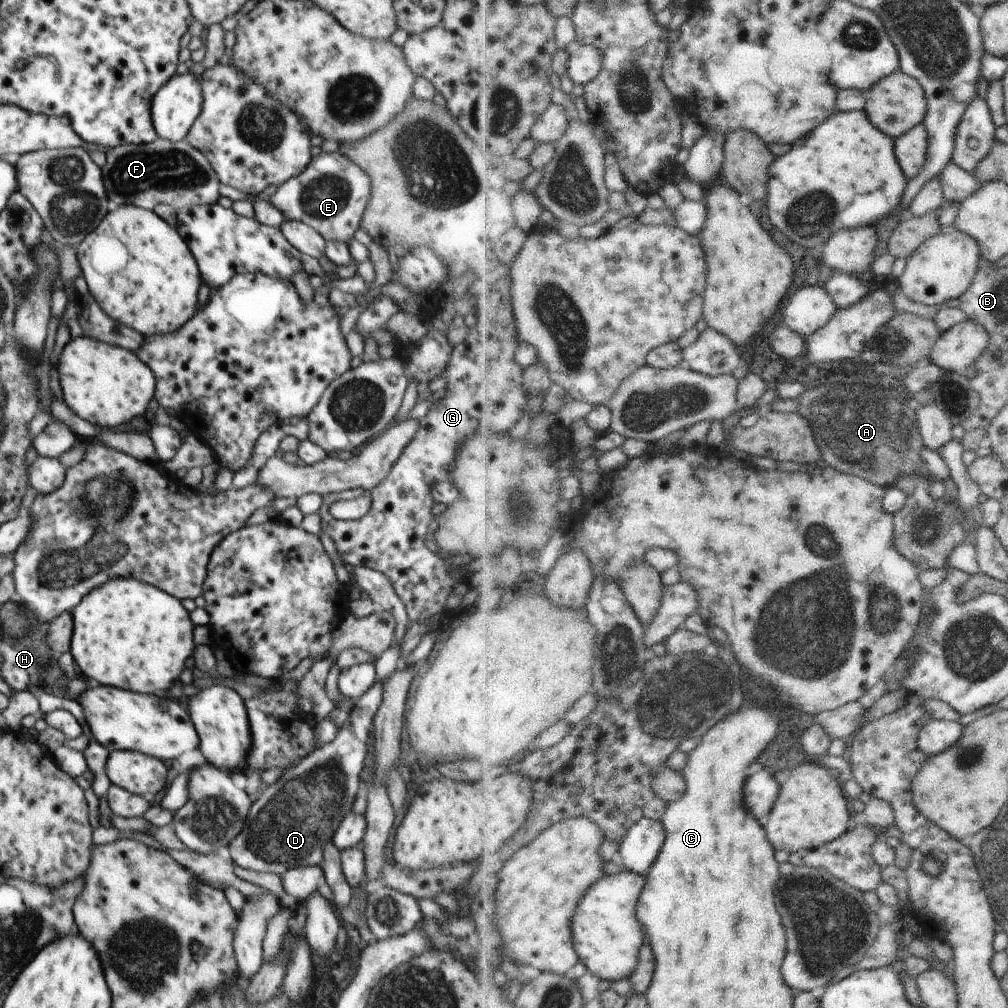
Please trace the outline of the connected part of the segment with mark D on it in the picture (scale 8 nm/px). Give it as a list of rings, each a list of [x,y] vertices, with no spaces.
[[[376,680],[375,684],[353,704],[347,723],[339,728],[332,742],[317,747],[302,761],[288,767],[276,784],[268,786],[260,798],[251,805],[244,828],[235,840],[226,848],[235,865],[261,873],[276,873],[282,877],[289,869],[318,866],[323,859],[323,849],[332,841],[340,822],[353,812],[353,805],[360,786],[360,773],[365,767],[368,755],[370,732],[373,719],[382,704],[383,684],[385,680]]]

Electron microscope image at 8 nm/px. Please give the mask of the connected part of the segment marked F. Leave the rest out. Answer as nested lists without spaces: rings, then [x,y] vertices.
[[[158,138],[151,143],[124,143],[106,154],[106,164],[100,167],[108,200],[116,206],[129,204],[154,210],[158,204],[168,204],[176,210],[189,206],[212,206],[219,197],[220,180],[208,158],[188,140],[172,142]]]

